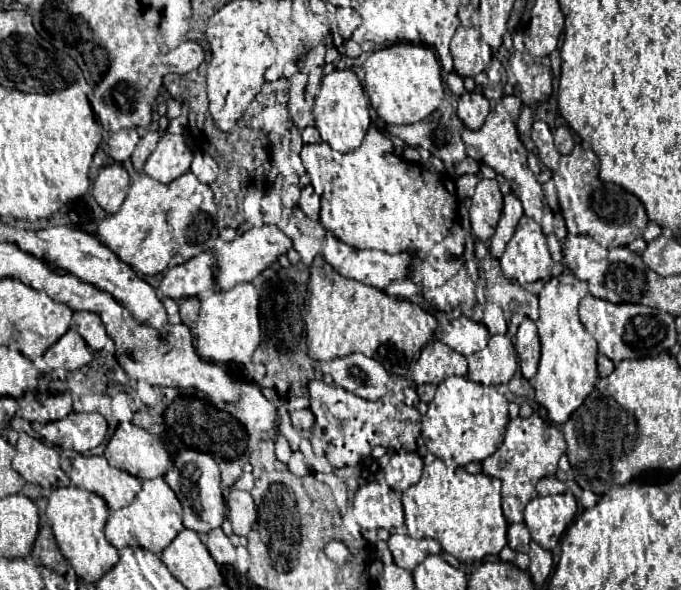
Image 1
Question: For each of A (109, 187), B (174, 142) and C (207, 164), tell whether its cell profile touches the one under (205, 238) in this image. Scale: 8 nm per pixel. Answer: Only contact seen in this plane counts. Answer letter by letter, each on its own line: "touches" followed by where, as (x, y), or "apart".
A: touches (124, 198)
B: touches (162, 182)
C: touches (199, 180)

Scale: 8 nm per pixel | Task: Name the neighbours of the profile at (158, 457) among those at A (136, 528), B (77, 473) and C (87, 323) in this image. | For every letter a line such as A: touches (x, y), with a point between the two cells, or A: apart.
A: touches (152, 478)
B: touches (126, 472)
C: apart

